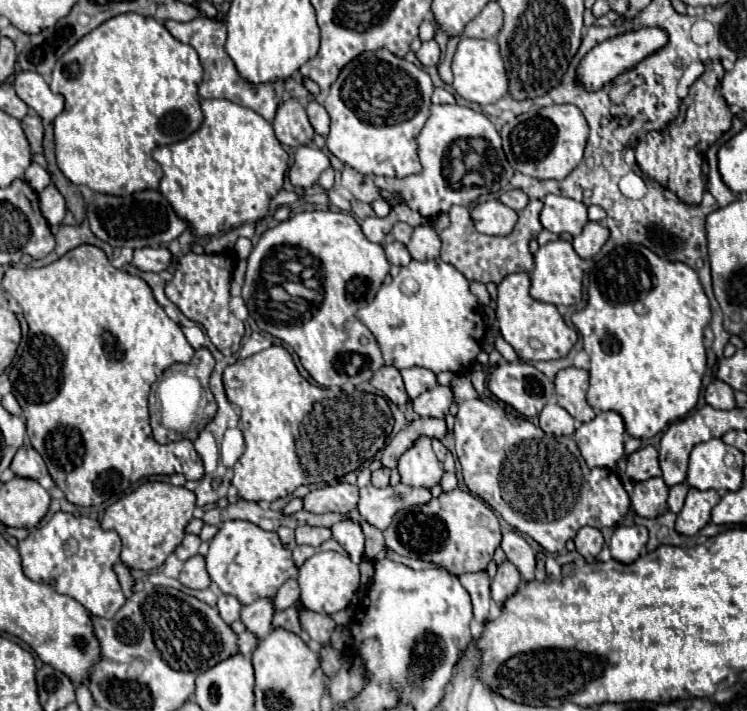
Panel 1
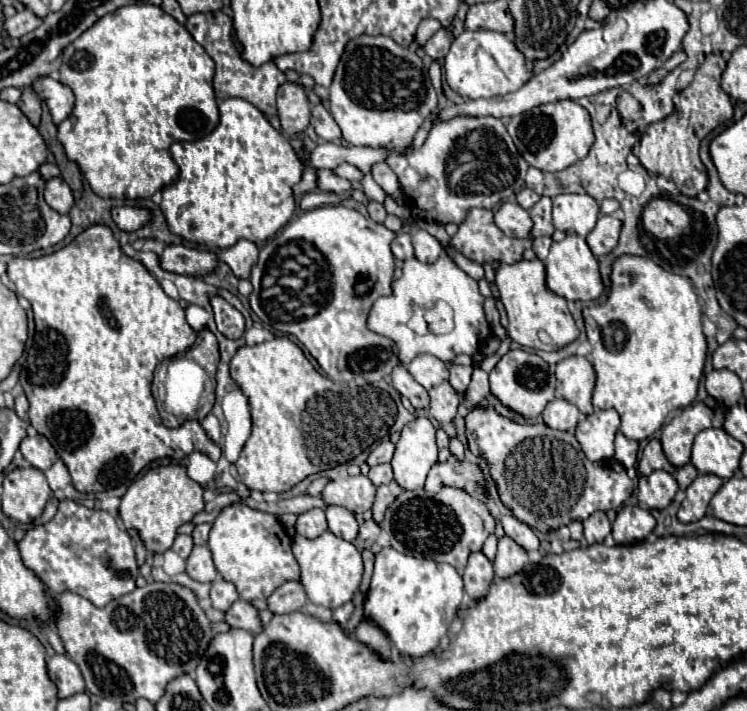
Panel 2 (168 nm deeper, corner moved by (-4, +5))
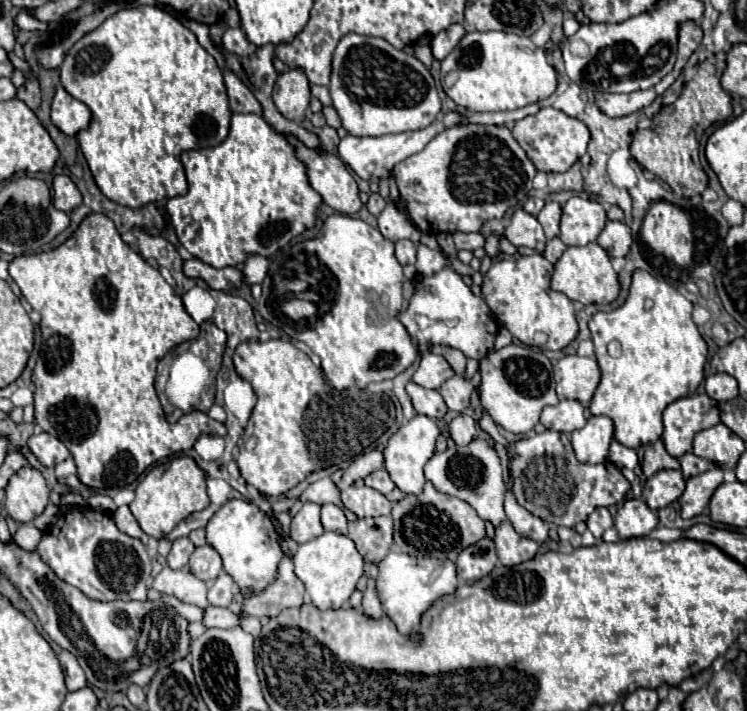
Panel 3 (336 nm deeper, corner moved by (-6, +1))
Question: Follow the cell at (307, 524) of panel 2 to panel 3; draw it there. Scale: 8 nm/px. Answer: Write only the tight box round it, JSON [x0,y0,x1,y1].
[290,502,324,544]

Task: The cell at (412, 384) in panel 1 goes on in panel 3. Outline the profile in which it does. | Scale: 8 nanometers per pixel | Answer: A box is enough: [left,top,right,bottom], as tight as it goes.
[412,352,454,390]

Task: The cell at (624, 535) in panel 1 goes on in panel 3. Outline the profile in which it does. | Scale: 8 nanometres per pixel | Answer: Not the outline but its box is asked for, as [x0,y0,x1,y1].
[614,500,658,540]

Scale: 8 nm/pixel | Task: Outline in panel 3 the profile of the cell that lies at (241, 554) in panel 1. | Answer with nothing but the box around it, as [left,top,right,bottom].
[206,500,284,598]

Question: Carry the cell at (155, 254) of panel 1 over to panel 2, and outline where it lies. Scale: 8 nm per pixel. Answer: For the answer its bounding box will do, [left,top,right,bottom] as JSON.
[160,244,218,276]

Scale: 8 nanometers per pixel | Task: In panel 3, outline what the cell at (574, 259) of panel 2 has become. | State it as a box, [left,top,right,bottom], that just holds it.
[552,242,620,304]

